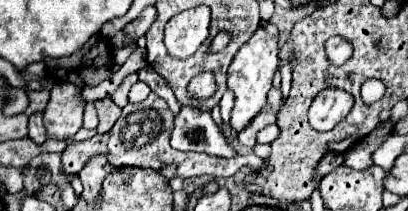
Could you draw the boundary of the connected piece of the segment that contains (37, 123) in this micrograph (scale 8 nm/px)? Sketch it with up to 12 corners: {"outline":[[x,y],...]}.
{"outline":[[43,111],[29,117],[29,139],[43,143]]}

